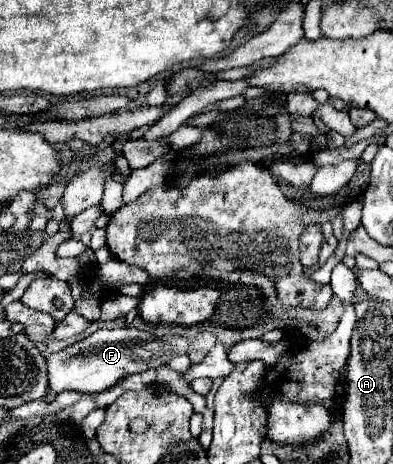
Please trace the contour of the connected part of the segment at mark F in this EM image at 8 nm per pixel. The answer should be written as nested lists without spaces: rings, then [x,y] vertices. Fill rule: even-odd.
[[[124,327],[124,329],[98,329],[90,337],[66,347],[64,351],[52,353],[46,359],[48,367],[48,391],[42,397],[44,403],[52,403],[54,397],[62,391],[80,391],[80,393],[98,393],[114,383],[118,383],[124,375],[142,373],[146,369],[156,369],[162,363],[172,359],[178,353],[188,353],[188,341],[178,335],[156,335],[152,331]]]

